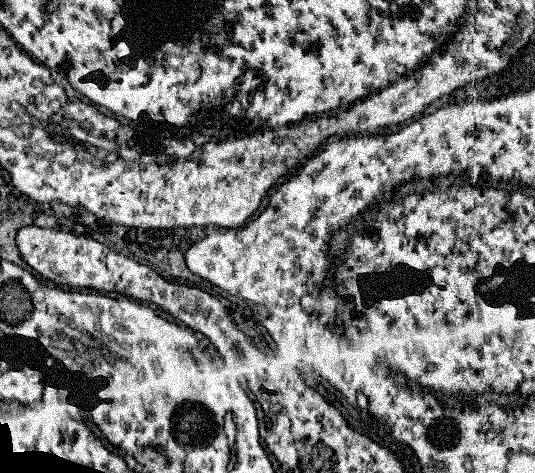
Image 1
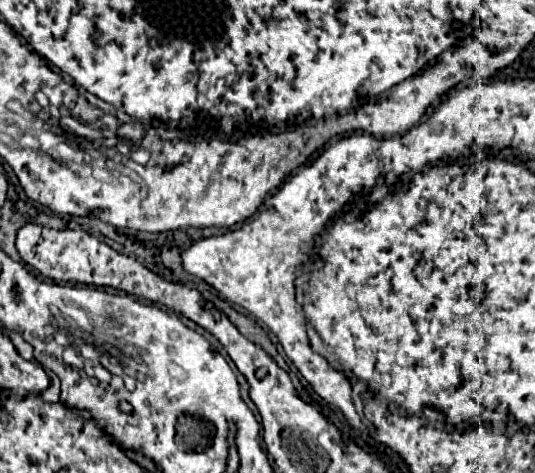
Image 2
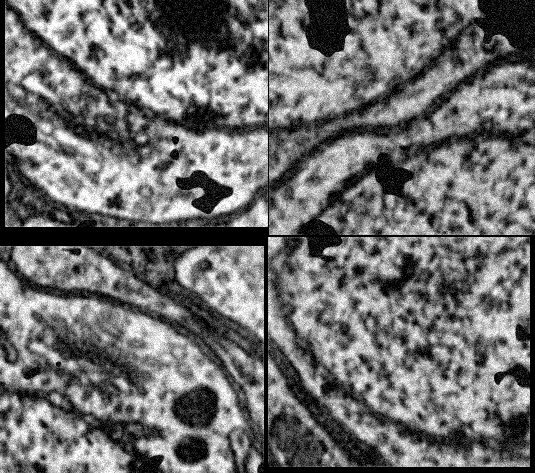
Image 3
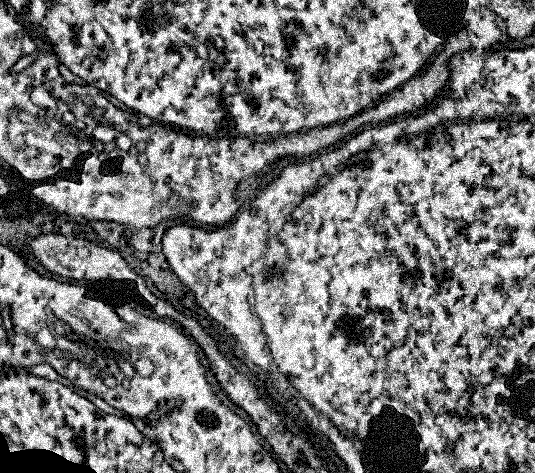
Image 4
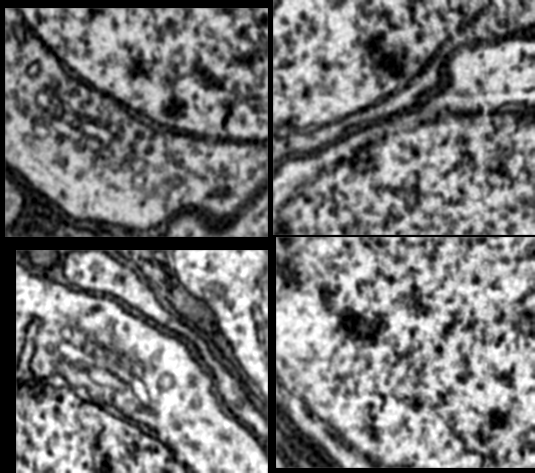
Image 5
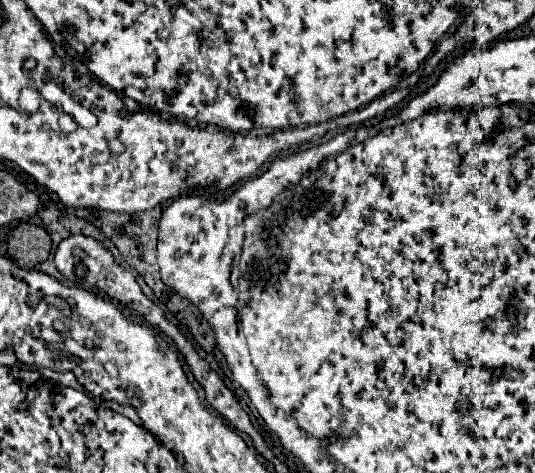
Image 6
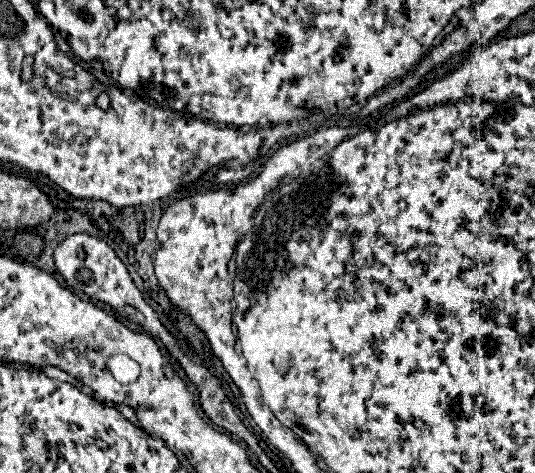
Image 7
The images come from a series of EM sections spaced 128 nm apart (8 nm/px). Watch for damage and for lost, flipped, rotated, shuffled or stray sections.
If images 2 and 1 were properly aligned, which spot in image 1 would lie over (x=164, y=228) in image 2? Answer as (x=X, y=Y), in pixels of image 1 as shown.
(x=159, y=229)

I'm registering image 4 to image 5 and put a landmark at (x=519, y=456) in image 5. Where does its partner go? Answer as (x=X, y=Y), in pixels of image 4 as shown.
(x=511, y=461)

